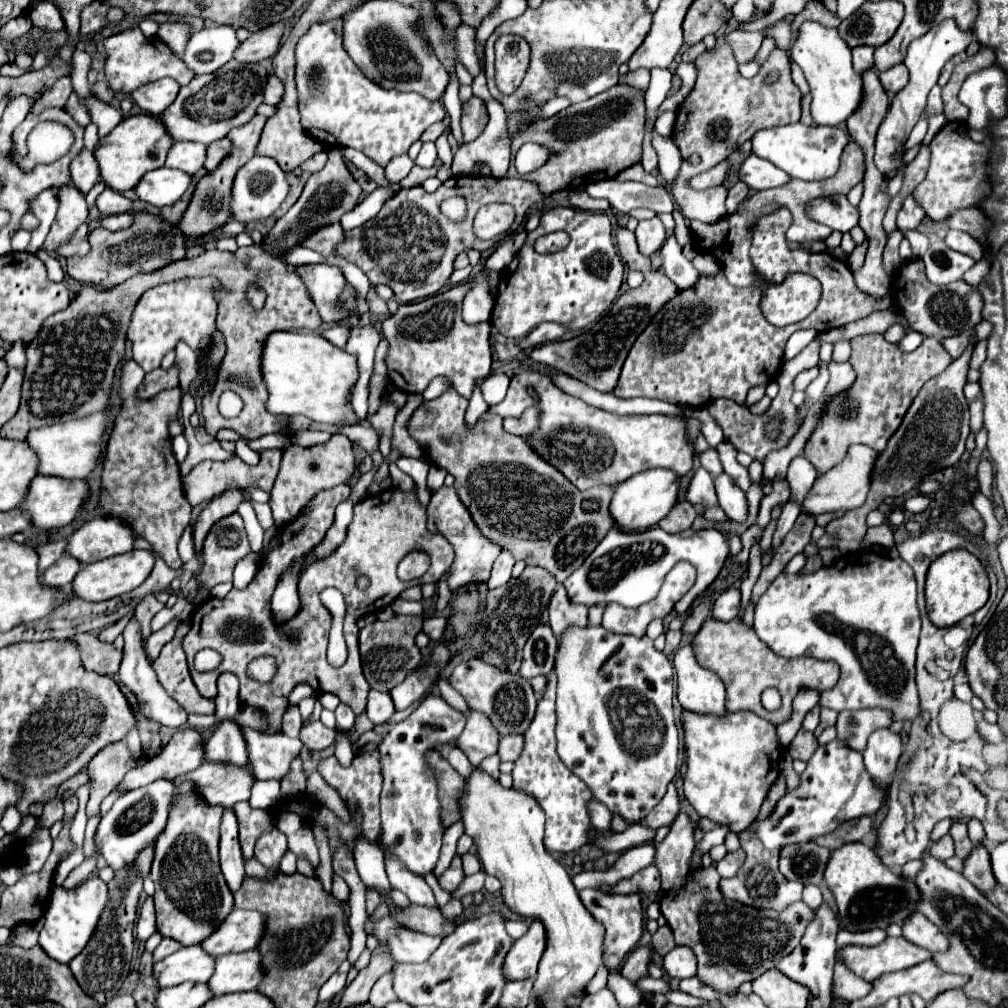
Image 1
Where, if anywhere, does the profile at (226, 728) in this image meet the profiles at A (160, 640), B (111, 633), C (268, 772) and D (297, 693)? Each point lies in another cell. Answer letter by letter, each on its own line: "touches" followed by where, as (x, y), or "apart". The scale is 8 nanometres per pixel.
A: apart
B: apart
C: touches (246, 743)
D: apart

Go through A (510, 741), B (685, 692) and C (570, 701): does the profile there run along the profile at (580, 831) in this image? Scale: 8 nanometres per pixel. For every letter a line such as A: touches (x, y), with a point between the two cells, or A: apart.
A: touches (523, 748)
B: apart
C: touches (556, 740)

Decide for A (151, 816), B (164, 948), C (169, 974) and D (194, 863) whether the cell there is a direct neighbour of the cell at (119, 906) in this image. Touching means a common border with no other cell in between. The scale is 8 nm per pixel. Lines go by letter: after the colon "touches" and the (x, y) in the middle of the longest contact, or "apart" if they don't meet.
A: touches (135, 861)
B: apart
C: apart
D: touches (152, 860)

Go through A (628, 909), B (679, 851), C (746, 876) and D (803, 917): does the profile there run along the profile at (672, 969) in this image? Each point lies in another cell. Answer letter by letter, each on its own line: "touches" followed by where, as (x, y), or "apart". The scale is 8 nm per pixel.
A: apart
B: apart
C: apart
D: touches (693, 954)

